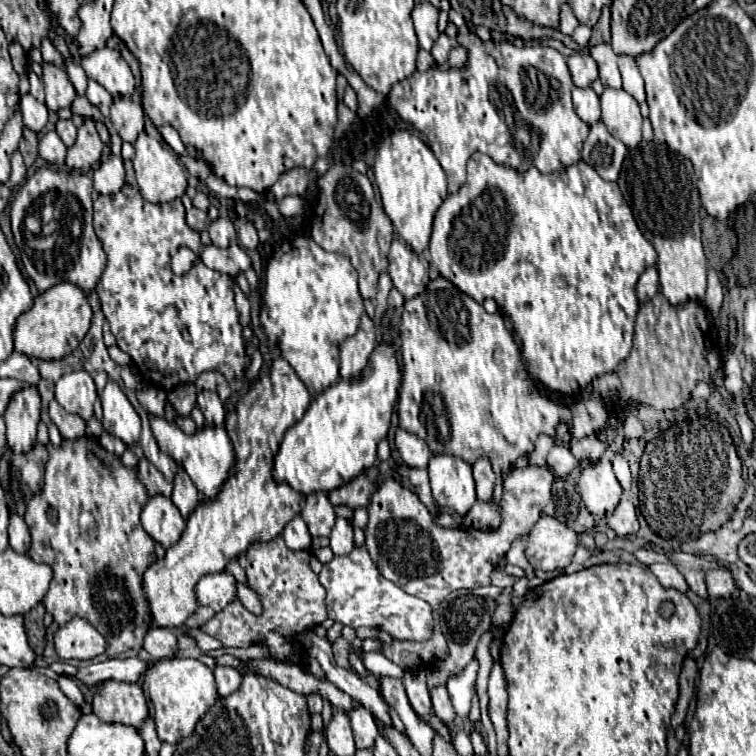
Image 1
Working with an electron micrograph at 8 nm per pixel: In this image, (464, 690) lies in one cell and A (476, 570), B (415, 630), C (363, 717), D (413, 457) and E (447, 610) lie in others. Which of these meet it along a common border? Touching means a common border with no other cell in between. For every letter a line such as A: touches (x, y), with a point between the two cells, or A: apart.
A: apart
B: apart
C: apart
D: apart
E: touches (460, 672)

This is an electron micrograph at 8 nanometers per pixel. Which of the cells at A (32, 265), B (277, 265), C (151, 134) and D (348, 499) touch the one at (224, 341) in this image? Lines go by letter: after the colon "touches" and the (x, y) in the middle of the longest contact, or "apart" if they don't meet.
A: touches (99, 240)
B: apart
C: touches (153, 202)
D: apart

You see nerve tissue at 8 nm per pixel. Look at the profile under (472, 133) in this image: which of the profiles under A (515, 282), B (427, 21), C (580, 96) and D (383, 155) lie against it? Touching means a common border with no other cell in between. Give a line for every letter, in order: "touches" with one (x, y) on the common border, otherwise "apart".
A: touches (507, 166)
B: touches (434, 42)
C: touches (577, 113)
D: touches (440, 165)

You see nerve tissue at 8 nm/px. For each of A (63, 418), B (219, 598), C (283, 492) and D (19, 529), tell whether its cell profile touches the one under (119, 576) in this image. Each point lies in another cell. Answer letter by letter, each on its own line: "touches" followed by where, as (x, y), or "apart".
A: touches (74, 438)
B: apart
C: touches (145, 593)
D: touches (29, 532)

